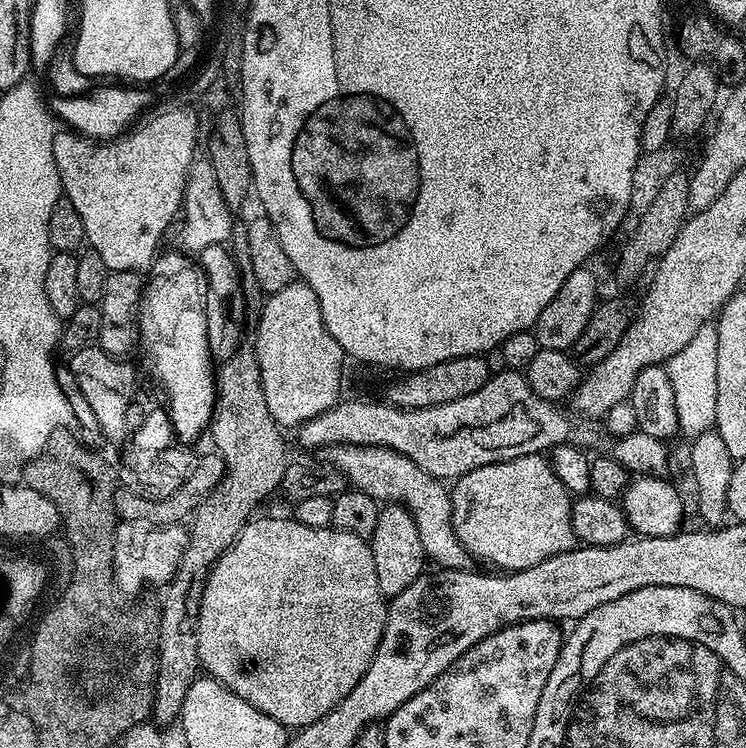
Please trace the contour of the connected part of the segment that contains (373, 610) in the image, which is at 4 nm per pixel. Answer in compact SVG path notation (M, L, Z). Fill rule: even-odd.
M264 516L261 520L253 518L240 531L235 542L221 554L208 575L196 627L200 667L211 679L224 684L231 692L238 694L238 698L246 698L246 702L250 702L254 710L262 710L262 714L270 714L270 718L274 718L274 722L278 722L286 730L299 730L318 722L318 718L330 714L340 705L342 698L346 698L346 694L350 694L350 690L358 686L380 645L380 639L386 627L388 609L386 597L379 590L374 554L365 537L355 536L349 532L337 532L331 526L327 528L302 526L302 522L294 518L288 518L288 520L283 520L280 516Z

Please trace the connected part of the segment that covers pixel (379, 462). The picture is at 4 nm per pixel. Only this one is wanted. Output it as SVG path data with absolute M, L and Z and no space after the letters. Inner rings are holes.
M339 444L327 449L327 463L344 475L345 481L353 489L370 494L374 499L398 504L408 509L417 524L418 535L424 547L425 557L441 569L459 568L468 570L473 567L474 558L464 549L462 542L454 534L452 525L452 497L445 481L426 474L422 466L410 462L402 454L382 446L354 446Z

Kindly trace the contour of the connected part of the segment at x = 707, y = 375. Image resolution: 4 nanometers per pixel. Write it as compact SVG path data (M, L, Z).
M709 322L690 338L683 350L678 350L666 365L670 386L674 386L674 406L678 410L680 432L688 438L701 436L715 425L715 407L718 395L718 334L717 325Z

